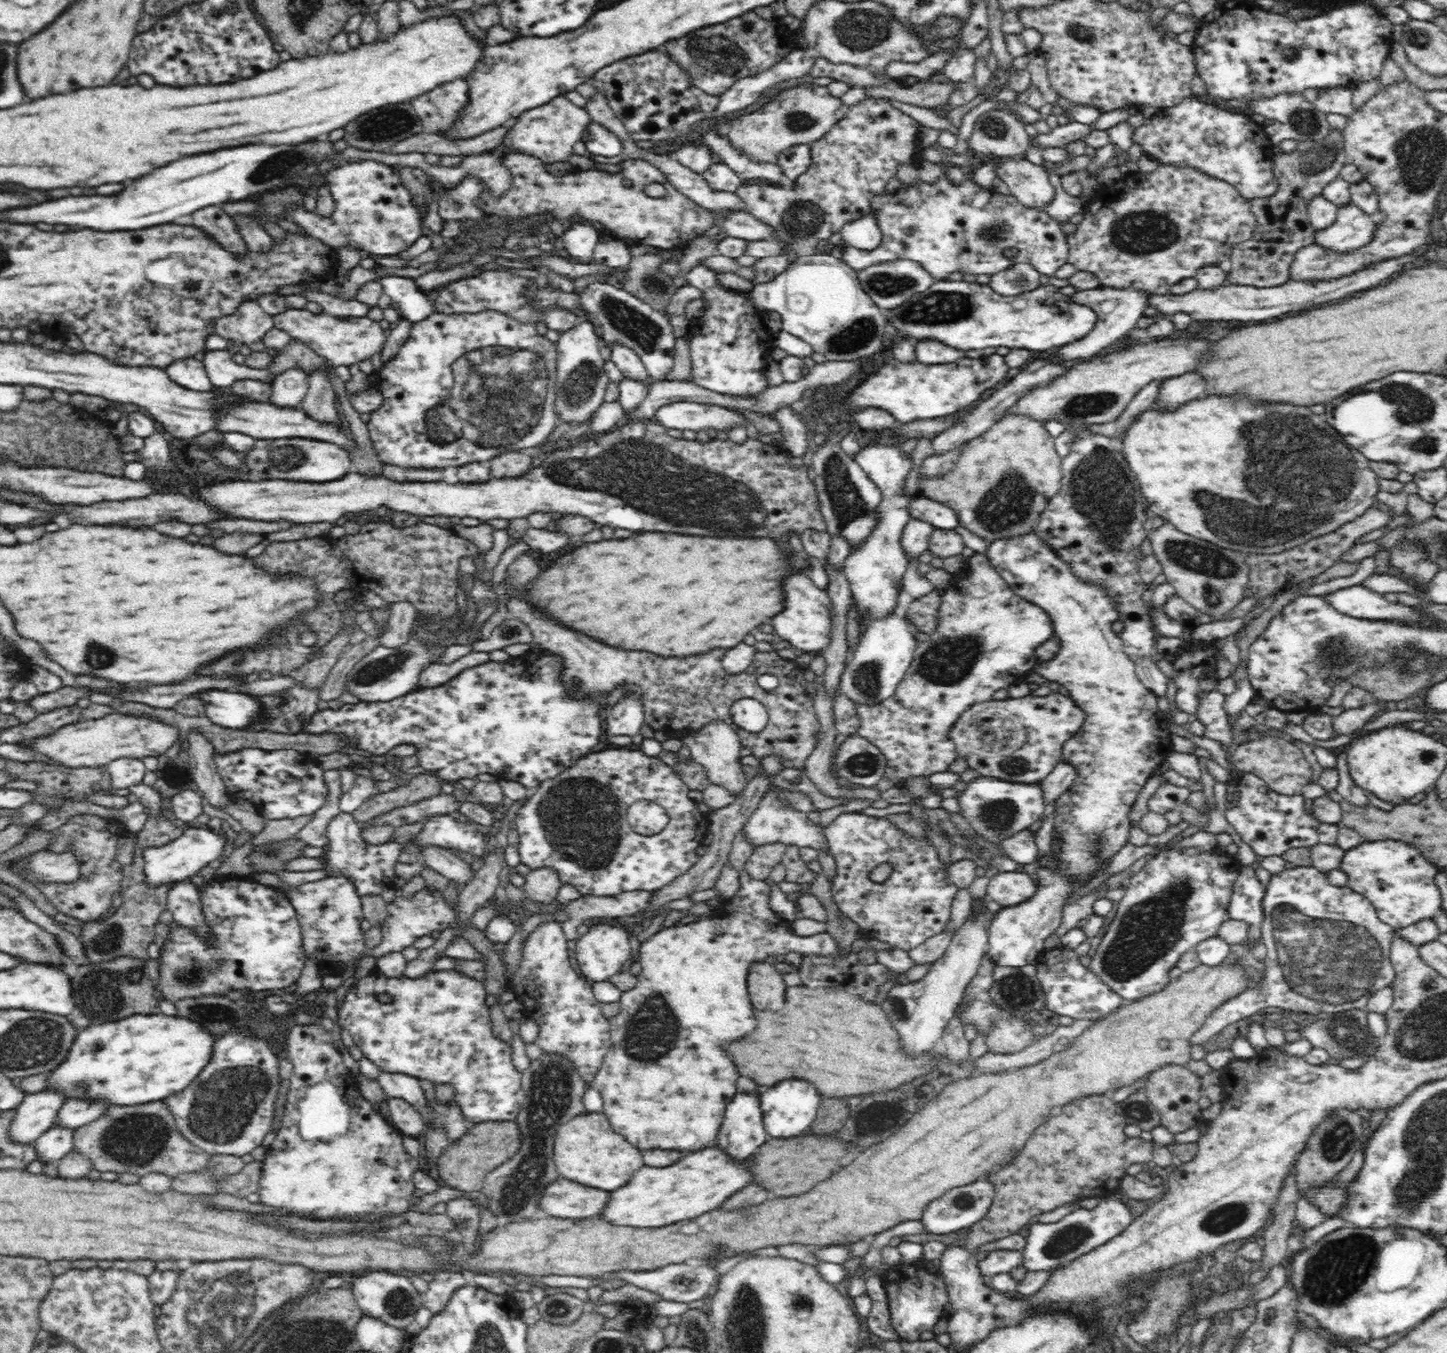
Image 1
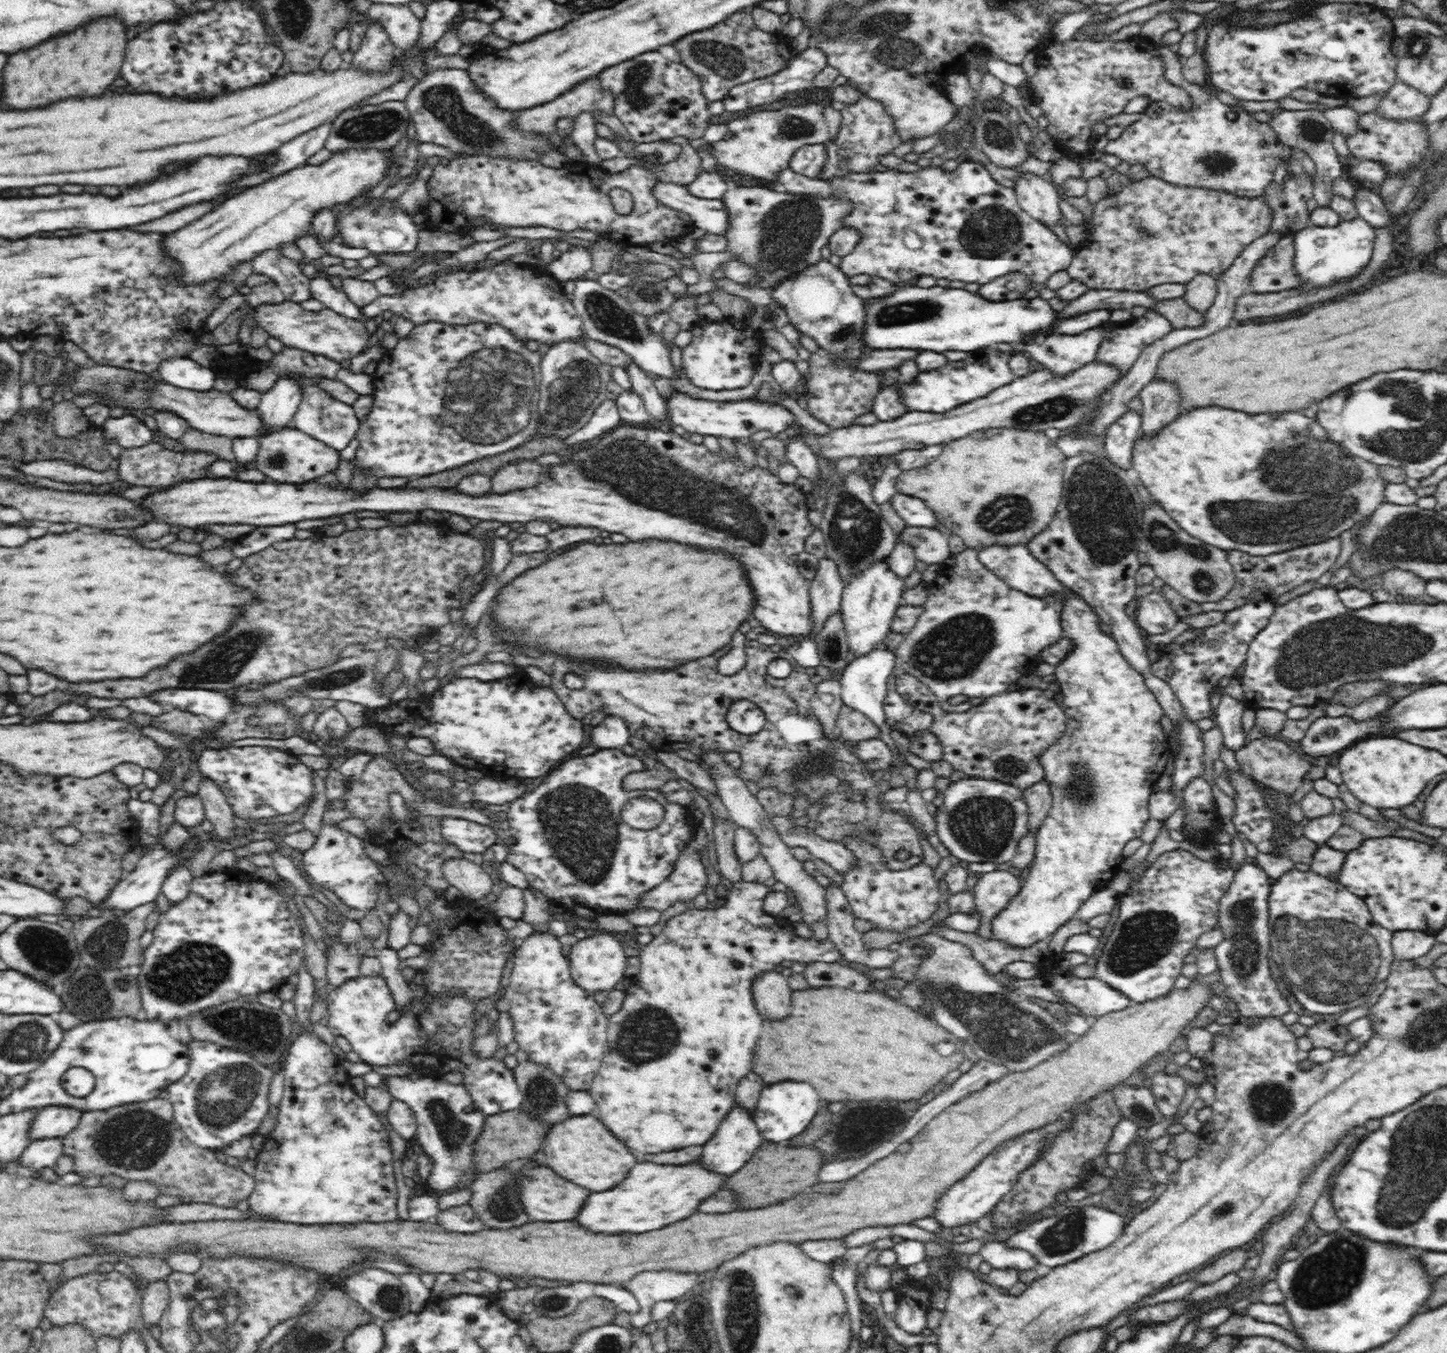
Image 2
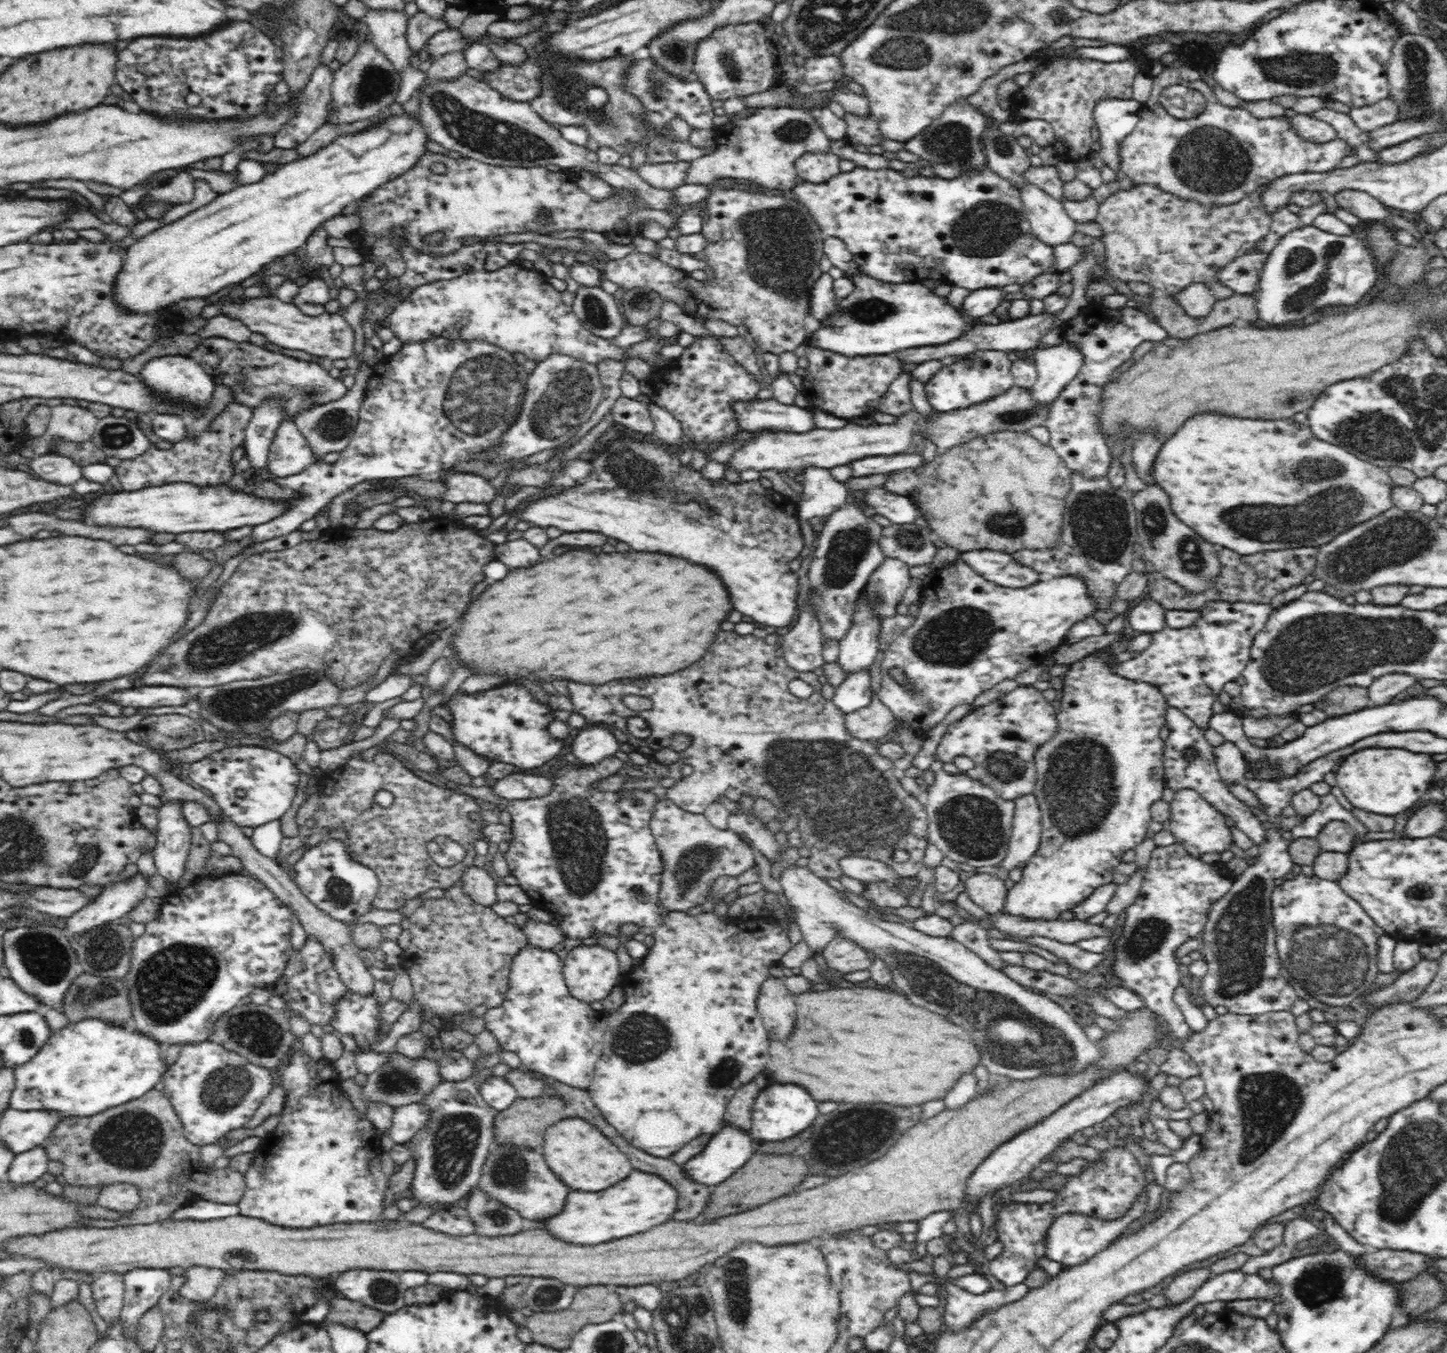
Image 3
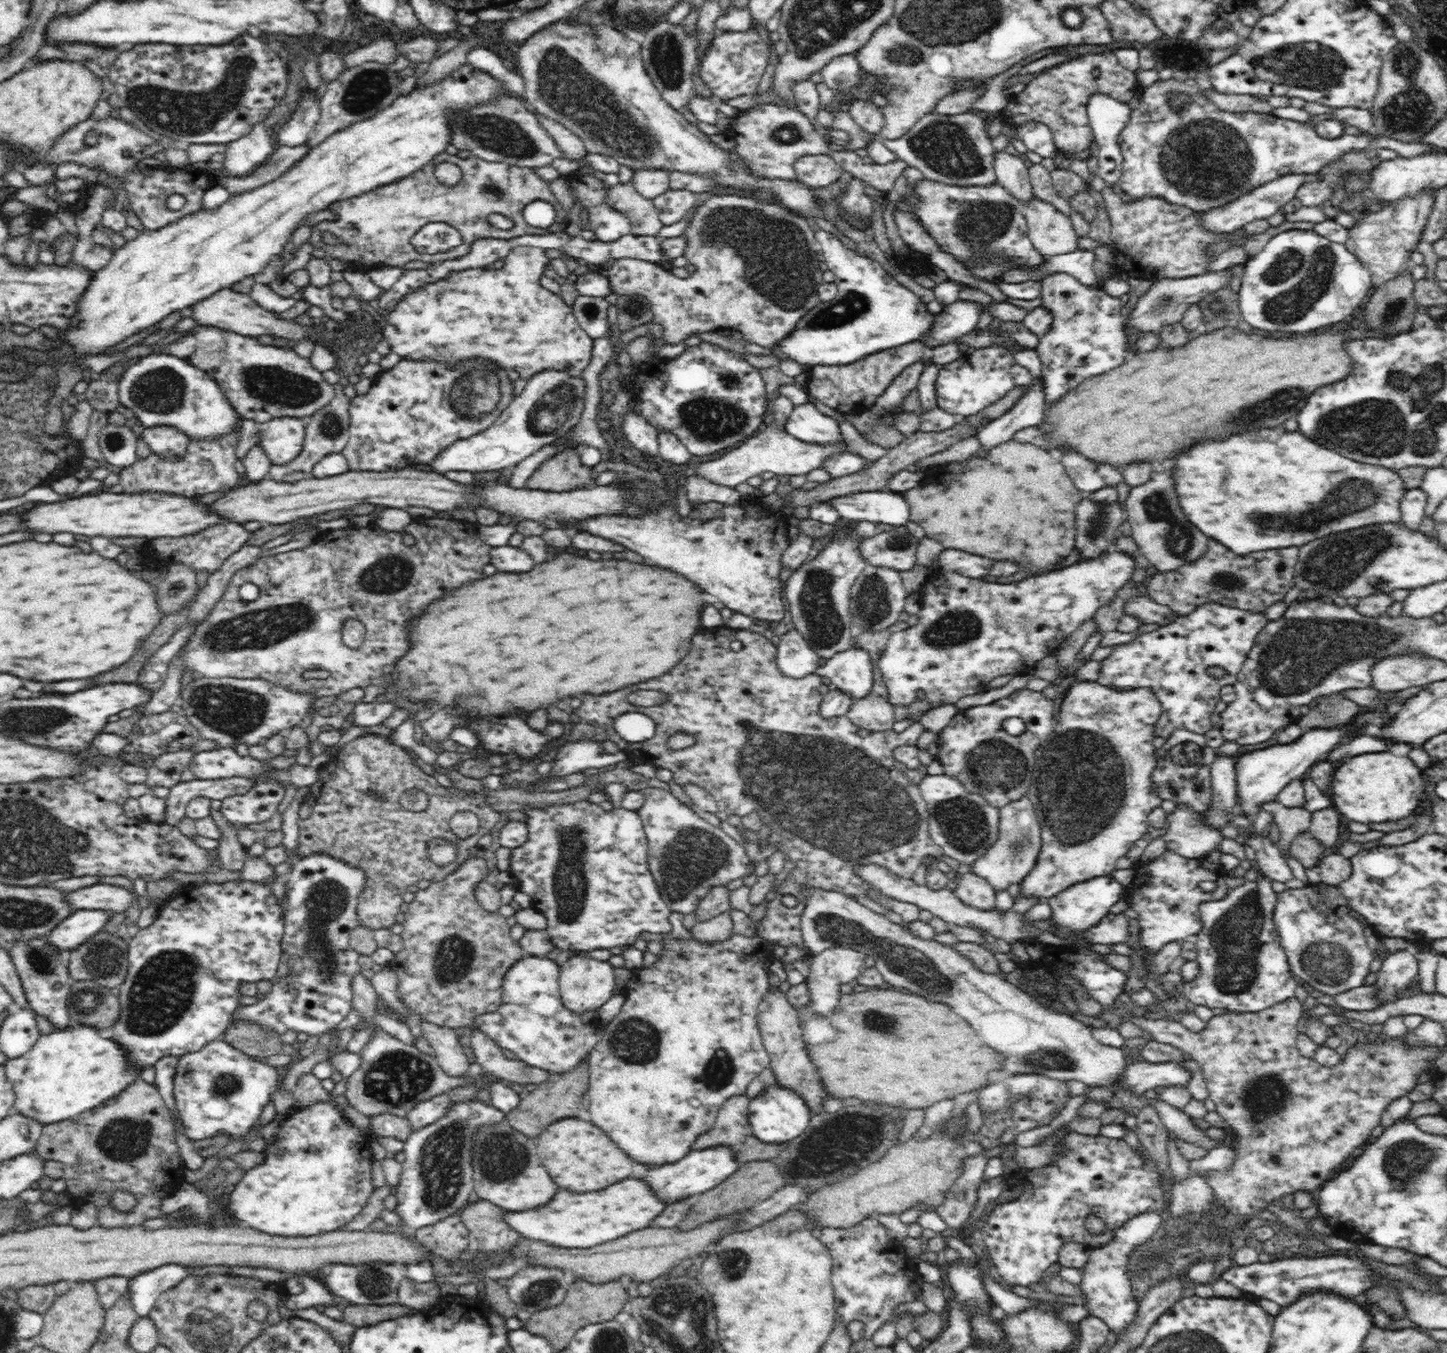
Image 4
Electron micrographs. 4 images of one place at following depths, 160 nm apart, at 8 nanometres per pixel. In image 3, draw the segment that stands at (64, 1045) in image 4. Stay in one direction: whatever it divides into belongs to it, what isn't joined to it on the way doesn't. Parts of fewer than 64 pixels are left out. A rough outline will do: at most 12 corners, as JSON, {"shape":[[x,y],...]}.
{"shape":[[96,1018],[14,1071],[10,1109],[89,1117],[169,1069],[140,1032]]}

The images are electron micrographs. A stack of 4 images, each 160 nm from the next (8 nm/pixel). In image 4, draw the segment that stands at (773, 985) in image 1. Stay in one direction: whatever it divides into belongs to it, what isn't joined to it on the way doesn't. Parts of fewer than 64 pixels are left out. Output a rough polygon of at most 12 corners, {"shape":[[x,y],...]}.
{"shape":[[778,988],[758,1027],[778,1087],[817,1115],[828,1094],[806,1054],[798,1010]]}

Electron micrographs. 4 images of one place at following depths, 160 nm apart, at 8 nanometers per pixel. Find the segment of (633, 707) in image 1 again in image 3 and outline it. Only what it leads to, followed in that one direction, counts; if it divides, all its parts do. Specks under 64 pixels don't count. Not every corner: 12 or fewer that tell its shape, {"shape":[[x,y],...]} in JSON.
{"shape":[[606,728],[578,732],[570,746],[578,764],[615,756],[620,745]]}

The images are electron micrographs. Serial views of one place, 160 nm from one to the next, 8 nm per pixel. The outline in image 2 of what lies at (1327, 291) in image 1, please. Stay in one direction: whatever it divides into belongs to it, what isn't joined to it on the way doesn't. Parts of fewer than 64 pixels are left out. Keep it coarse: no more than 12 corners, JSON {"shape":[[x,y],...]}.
{"shape":[[1090,289],[1064,306],[1062,316],[1091,310],[1150,308],[1144,291]]}

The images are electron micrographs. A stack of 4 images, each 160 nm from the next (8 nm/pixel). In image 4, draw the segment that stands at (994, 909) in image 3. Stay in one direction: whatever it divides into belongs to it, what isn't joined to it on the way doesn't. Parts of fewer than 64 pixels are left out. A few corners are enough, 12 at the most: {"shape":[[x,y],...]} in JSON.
{"shape":[[972,872],[953,893],[966,906],[989,911],[996,891]]}

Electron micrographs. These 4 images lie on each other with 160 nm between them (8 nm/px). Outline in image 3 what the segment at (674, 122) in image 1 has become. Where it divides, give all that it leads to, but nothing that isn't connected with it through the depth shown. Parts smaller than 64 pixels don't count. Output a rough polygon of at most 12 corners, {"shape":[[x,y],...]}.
{"shape":[[636,60],[626,78],[653,128],[681,116],[710,130],[717,104],[704,85]]}

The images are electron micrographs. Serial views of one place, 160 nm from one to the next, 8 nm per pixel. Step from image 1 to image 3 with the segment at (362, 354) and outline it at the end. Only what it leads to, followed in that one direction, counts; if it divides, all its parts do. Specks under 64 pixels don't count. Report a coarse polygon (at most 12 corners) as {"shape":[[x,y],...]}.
{"shape":[[276,296],[224,297],[217,315],[268,342],[346,360],[355,332]]}

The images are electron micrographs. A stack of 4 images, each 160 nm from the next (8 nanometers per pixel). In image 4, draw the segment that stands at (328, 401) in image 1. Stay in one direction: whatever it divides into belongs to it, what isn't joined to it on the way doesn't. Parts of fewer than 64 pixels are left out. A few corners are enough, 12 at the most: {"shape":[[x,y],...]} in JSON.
{"shape":[[340,391],[306,419],[302,452],[271,464],[267,479],[308,479],[314,465],[349,440],[348,404]]}

